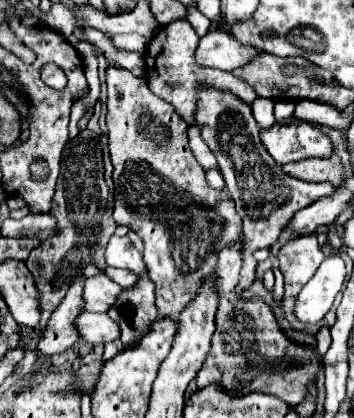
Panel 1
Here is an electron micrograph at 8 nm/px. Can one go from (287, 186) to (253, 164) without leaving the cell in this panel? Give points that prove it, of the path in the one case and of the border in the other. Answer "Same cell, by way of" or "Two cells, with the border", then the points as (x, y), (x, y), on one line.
Same cell, by way of (270, 174)

